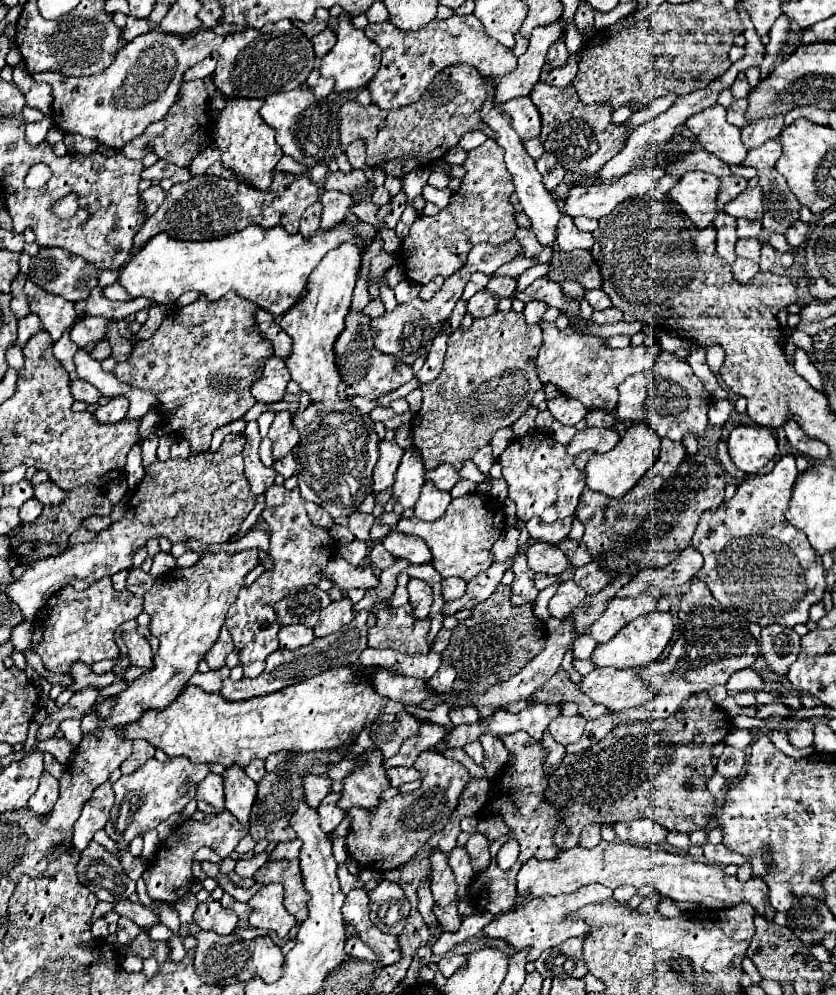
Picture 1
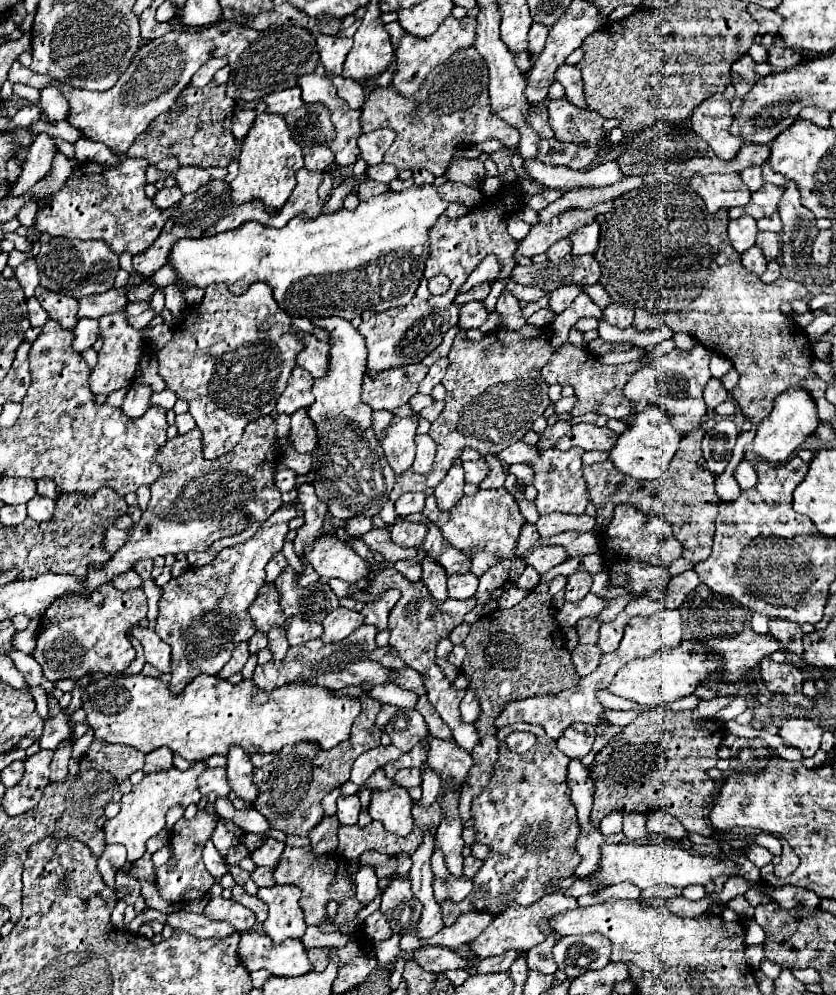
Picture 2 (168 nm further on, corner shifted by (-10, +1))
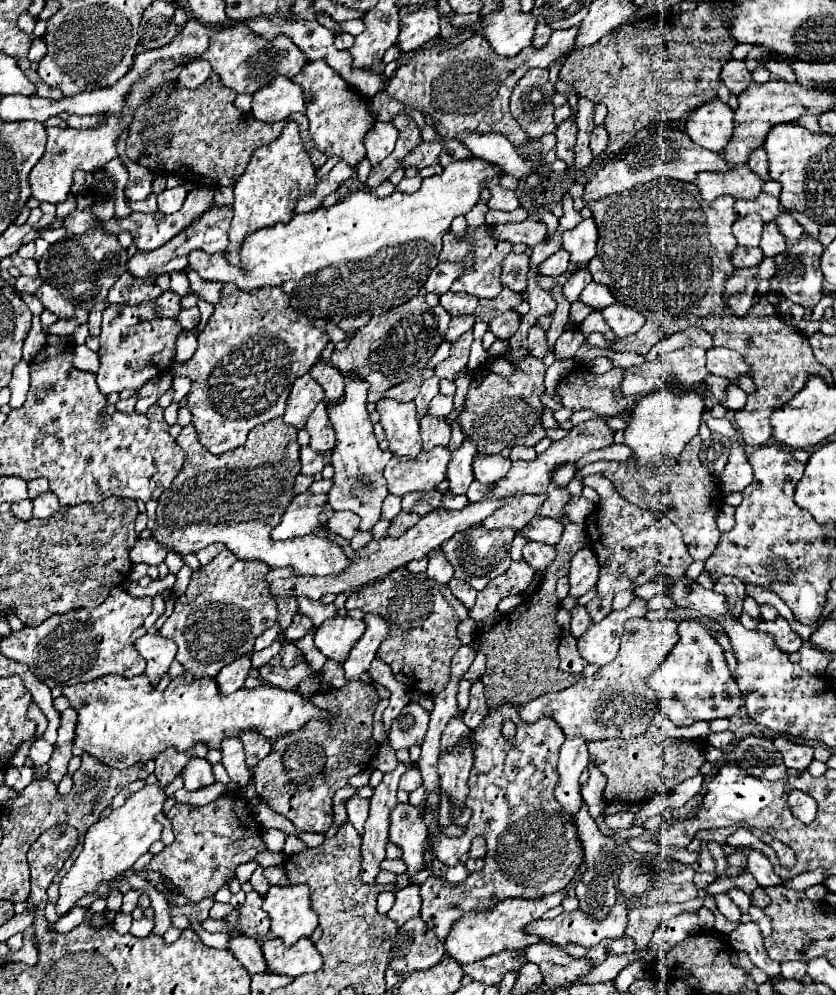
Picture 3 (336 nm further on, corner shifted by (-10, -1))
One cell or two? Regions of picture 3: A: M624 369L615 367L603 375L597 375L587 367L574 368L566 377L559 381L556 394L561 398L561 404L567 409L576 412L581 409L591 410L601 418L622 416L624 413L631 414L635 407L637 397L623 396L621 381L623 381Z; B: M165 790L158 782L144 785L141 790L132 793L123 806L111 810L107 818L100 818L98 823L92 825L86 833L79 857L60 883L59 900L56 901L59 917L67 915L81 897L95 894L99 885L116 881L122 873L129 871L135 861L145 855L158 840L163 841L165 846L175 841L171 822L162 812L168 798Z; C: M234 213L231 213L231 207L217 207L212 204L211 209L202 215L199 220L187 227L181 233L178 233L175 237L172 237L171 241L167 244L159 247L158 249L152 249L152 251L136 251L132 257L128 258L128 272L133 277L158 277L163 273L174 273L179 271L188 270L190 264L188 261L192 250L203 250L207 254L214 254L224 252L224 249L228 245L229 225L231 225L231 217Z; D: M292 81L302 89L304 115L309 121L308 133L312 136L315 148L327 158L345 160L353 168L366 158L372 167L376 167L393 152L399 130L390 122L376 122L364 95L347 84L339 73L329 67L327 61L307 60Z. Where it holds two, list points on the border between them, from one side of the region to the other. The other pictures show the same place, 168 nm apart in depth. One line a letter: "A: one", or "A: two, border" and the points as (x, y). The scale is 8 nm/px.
A: one
B: two, border (161, 812), (155, 816), (161, 827), (159, 832), (160, 839)
C: one
D: two, border (376, 122), (363, 139), (366, 157)

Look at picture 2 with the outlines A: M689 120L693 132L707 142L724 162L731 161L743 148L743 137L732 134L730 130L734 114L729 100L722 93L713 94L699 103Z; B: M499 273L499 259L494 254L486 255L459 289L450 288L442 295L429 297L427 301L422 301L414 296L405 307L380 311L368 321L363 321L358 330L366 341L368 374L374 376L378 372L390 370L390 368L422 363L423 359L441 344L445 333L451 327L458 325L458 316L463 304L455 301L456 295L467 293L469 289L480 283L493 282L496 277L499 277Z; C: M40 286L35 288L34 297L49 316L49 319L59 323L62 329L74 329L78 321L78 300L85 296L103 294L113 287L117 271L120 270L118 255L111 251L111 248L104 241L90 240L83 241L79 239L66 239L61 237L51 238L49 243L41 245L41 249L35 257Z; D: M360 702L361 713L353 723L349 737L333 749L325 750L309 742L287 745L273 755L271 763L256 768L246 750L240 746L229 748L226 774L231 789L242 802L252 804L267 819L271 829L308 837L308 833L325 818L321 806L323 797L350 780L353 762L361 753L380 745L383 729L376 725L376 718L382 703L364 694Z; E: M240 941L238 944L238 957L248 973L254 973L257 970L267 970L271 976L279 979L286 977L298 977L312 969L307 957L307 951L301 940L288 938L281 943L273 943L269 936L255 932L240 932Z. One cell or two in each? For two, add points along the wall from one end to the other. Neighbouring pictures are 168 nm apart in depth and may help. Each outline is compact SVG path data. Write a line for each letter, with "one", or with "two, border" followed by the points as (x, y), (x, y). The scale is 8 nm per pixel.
A: one
B: one
C: two, border (40, 286), (61, 294), (67, 294), (77, 300)
D: two, border (256, 768), (253, 771), (252, 780), (258, 787), (258, 793), (253, 804)
E: one

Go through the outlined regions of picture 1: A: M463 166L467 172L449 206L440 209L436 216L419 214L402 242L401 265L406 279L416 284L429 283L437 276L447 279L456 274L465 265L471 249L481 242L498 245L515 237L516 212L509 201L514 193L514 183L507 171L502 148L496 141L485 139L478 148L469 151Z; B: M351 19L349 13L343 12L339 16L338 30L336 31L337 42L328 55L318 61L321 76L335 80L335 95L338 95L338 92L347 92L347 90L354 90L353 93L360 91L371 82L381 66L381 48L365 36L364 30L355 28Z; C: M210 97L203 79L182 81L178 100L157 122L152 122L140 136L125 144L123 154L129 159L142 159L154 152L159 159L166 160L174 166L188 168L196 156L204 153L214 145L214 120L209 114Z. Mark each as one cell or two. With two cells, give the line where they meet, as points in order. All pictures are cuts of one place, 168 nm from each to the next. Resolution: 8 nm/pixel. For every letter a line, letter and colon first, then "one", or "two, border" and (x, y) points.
A: one
B: one
C: one

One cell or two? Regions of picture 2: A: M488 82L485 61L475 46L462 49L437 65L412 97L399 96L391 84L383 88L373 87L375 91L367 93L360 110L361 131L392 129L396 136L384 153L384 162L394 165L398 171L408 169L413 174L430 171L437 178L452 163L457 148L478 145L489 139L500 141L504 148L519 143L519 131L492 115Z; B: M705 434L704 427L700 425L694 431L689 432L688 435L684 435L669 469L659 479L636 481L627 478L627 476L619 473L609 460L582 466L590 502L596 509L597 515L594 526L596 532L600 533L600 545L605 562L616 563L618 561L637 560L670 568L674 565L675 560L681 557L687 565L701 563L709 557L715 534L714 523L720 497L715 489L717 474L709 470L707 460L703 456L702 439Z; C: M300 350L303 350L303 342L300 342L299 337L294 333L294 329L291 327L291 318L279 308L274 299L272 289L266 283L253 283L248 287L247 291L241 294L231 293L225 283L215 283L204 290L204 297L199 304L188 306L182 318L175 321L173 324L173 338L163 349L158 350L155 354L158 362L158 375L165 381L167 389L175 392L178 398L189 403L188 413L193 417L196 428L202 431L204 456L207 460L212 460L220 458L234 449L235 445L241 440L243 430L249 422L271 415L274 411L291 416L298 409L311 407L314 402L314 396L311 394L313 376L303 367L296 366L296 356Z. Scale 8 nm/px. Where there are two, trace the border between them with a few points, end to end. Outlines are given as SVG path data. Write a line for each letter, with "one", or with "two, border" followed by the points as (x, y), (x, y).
A: one
B: two, border (600, 533), (619, 504), (630, 504), (644, 514), (662, 516), (678, 540), (682, 556)
C: two, border (295, 365), (290, 371), (282, 393), (276, 400), (275, 410)

